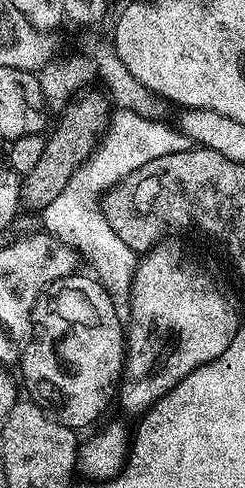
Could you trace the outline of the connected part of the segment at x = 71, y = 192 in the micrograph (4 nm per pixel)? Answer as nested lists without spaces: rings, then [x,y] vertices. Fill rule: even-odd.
[[[116,109],[107,127],[107,133],[98,143],[97,149],[65,186],[65,192],[53,200],[53,204],[41,211],[42,229],[91,261],[94,277],[105,288],[113,300],[115,311],[121,316],[130,315],[132,290],[139,267],[135,250],[109,228],[109,220],[103,211],[102,197],[105,188],[115,186],[125,176],[137,172],[141,164],[157,160],[159,146],[159,122],[155,116],[139,114],[133,110]]]

